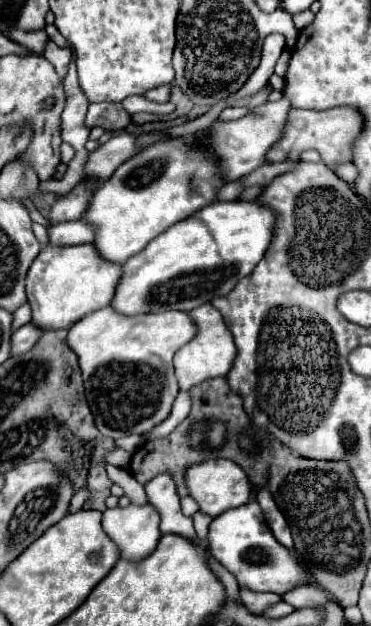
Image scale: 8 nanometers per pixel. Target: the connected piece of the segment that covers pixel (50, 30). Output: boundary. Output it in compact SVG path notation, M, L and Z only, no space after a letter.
M46 25L46 33L50 40L52 40L57 46L61 48L71 48L70 43L61 35L55 25Z

